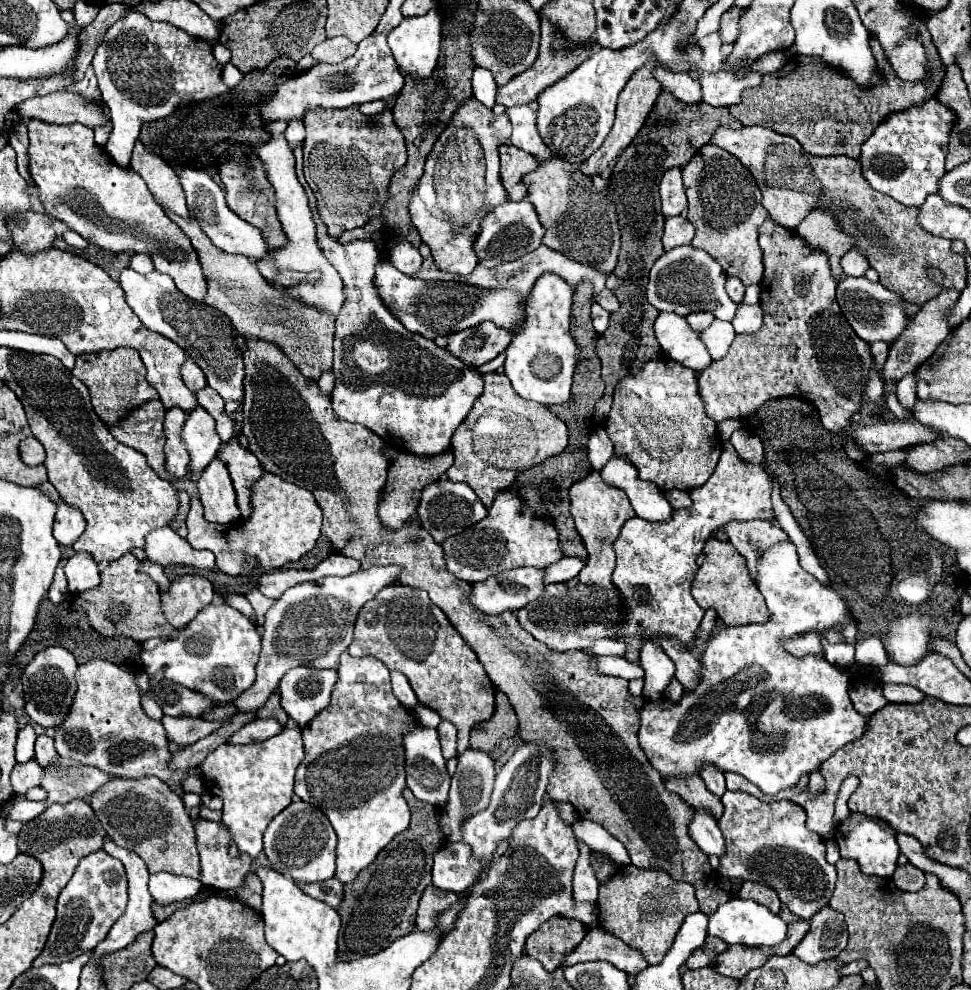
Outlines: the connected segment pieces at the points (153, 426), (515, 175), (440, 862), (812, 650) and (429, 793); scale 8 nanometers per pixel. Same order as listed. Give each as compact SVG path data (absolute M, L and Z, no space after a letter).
M151 400L135 408L125 420L121 420L117 426L109 430L115 436L115 440L145 454L149 466L163 480L171 480L171 474L165 470L163 418L165 418L165 408L161 400Z
M511 144L499 146L499 158L501 158L501 184L509 200L523 200L527 196L527 188L521 182L521 178L539 166L537 158Z
M465 842L445 844L435 854L433 884L441 890L463 894L467 892L483 872L483 862L471 856L471 848Z
M811 632L811 634L803 634L803 636L795 636L791 640L785 642L785 648L791 650L793 656L823 656L825 650L823 650L823 644L821 644L821 638L819 634Z
M417 726L415 732L409 732L403 738L405 744L405 754L407 754L407 786L415 794L417 800L433 804L435 808L441 808L447 802L447 792L449 792L449 772L445 768L445 758L441 754L441 744L439 744L439 734L433 728L423 728Z

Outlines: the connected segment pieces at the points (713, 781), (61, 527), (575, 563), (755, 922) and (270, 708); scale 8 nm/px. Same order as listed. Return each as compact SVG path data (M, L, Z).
M705 768L703 772L701 772L701 778L703 778L703 782L705 782L705 786L707 786L707 790L709 792L713 792L715 796L723 796L725 794L725 776L719 772L719 770L715 770L715 768Z
M49 482L41 484L41 490L47 492L57 504L57 514L55 514L55 524L53 524L53 536L57 540L59 546L73 546L73 542L83 534L85 530L85 518L77 508L71 508L67 504L63 504L63 500L59 498L57 490L53 490L53 486Z
M563 556L559 562L547 566L547 576L545 576L545 582L551 584L551 582L567 582L571 578L575 578L581 568L585 566L583 560L575 558L575 556Z
M735 896L733 900L721 904L713 916L709 916L709 934L721 938L727 944L777 946L779 942L783 942L783 938L787 934L787 924L781 920L781 916L775 916L765 906L761 906L753 900L743 900L743 898Z
M277 692L269 696L269 700L265 702L265 706L259 708L259 710L255 712L255 716L257 716L257 718L275 718L281 726L285 726L287 720L289 720L289 716L285 714L285 710L283 710L281 704L279 704L279 694L277 694Z

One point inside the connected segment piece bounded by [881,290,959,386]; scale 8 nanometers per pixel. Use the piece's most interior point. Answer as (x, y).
(929, 326)

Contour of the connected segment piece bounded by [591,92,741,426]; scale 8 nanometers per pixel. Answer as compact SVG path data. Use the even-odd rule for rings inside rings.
M661 92L651 112L651 120L639 130L639 134L623 150L623 154L617 158L617 162L611 168L609 200L617 208L619 228L621 228L621 252L619 252L619 262L615 266L615 274L621 278L621 286L615 290L615 296L621 302L621 310L611 314L609 328L603 332L601 340L597 342L601 376L607 388L605 394L595 402L595 410L591 418L601 426L605 426L613 402L613 388L617 386L617 382L631 374L637 374L637 370L643 368L651 358L665 358L653 334L653 322L659 312L645 298L649 270L655 264L655 260L663 254L661 234L663 234L665 218L661 214L659 182L665 170L673 166L683 168L691 160L691 156L709 142L709 138L719 126L741 128L741 122L735 120L735 116L731 116L729 108L713 108L707 104L689 106L677 100L675 96ZM663 118L673 118L677 122L673 122L673 126L667 128L659 122Z

